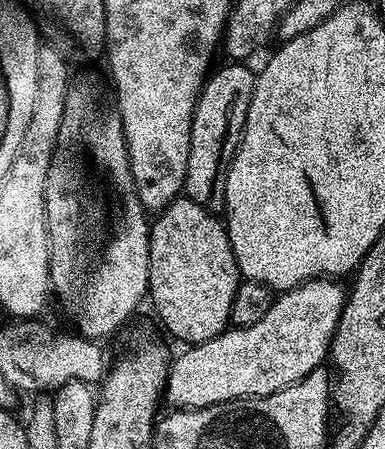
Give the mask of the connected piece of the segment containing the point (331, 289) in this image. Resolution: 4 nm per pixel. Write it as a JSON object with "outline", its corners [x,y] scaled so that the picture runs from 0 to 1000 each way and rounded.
{"outline":[[[855,617],[849,619],[813,619],[805,628],[787,628],[782,637],[769,637],[758,646],[740,646],[735,653],[725,657],[714,668],[701,677],[701,695],[691,695],[691,704],[681,704],[681,713],[668,713],[665,719],[649,722],[647,726],[626,726],[621,731],[595,731],[590,735],[579,735],[574,744],[566,748],[556,748],[545,757],[535,757],[532,762],[514,762],[486,773],[488,780],[478,791],[470,793],[468,800],[449,804],[444,808],[442,822],[436,826],[436,855],[431,862],[431,895],[439,895],[439,906],[455,909],[460,913],[522,913],[525,909],[535,909],[538,904],[553,904],[556,900],[566,900],[569,895],[603,895],[610,886],[678,886],[681,882],[704,882],[712,873],[722,873],[732,864],[743,864],[753,855],[764,855],[774,846],[784,846],[792,837],[805,831],[810,824],[829,824],[834,817],[844,813],[847,800],[855,795],[857,782],[862,777],[862,751],[868,748],[868,739],[873,737],[873,724],[878,722],[878,713],[888,704],[888,686],[894,684],[894,666],[899,661],[896,639],[883,639],[886,630],[881,626],[865,624]]]}

